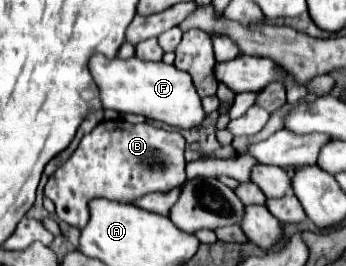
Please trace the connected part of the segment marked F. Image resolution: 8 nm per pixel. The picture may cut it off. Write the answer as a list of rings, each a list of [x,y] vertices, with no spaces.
[[[96,54],[92,56],[88,68],[100,90],[104,108],[120,114],[142,114],[148,120],[158,120],[178,128],[194,128],[206,116],[188,72],[176,70],[176,66],[168,66],[164,62],[146,62],[136,56],[126,60],[116,56],[108,60],[106,56]]]

